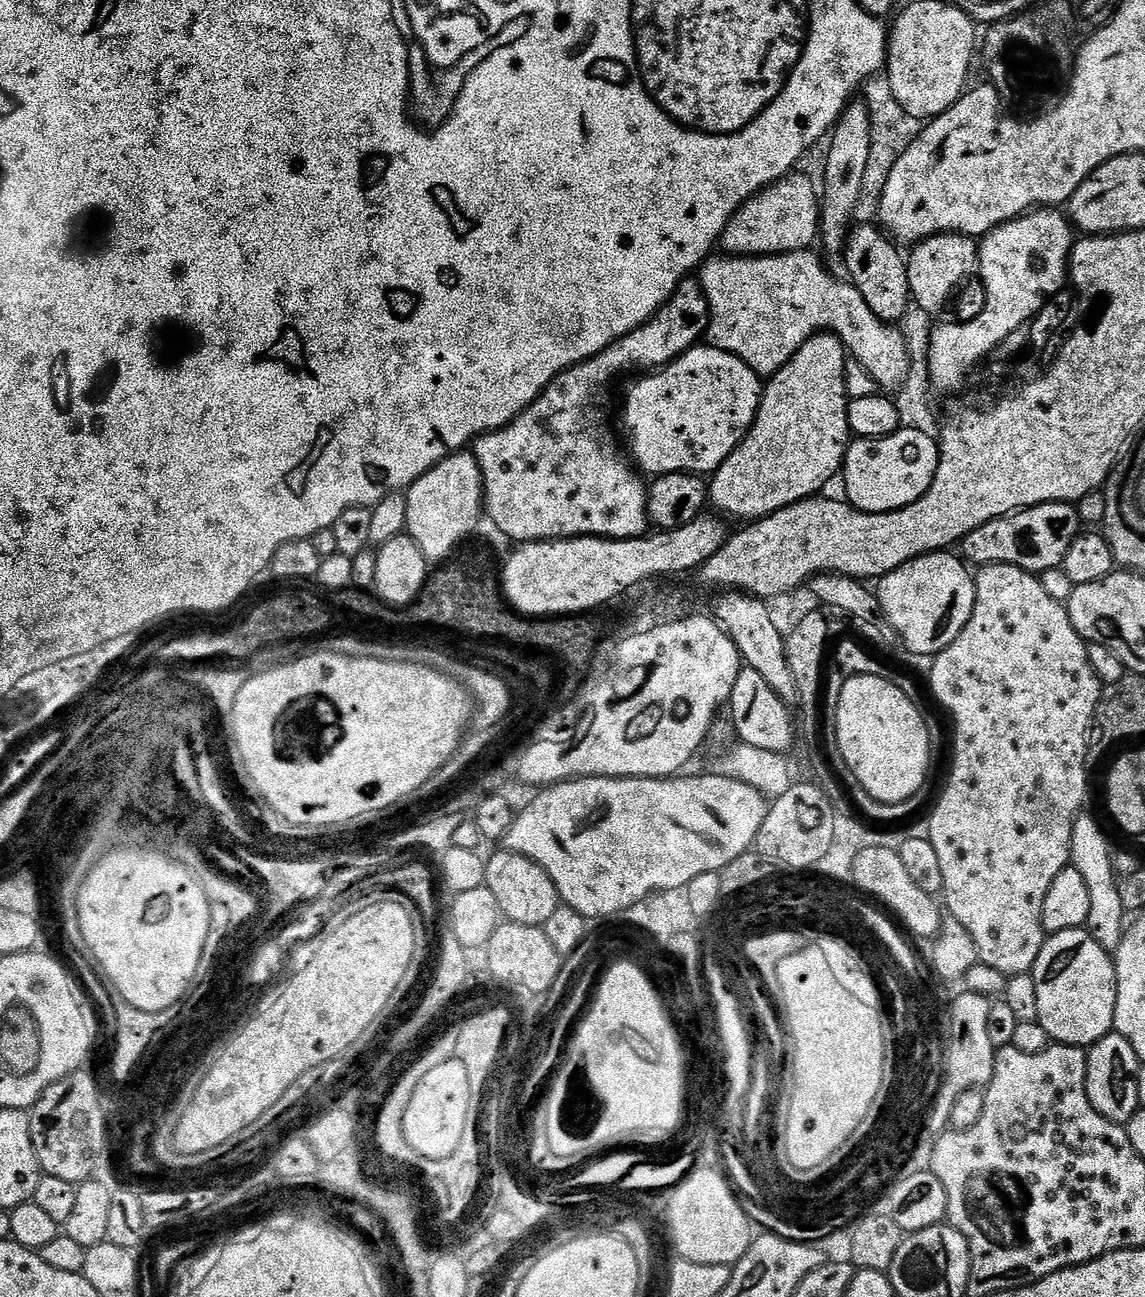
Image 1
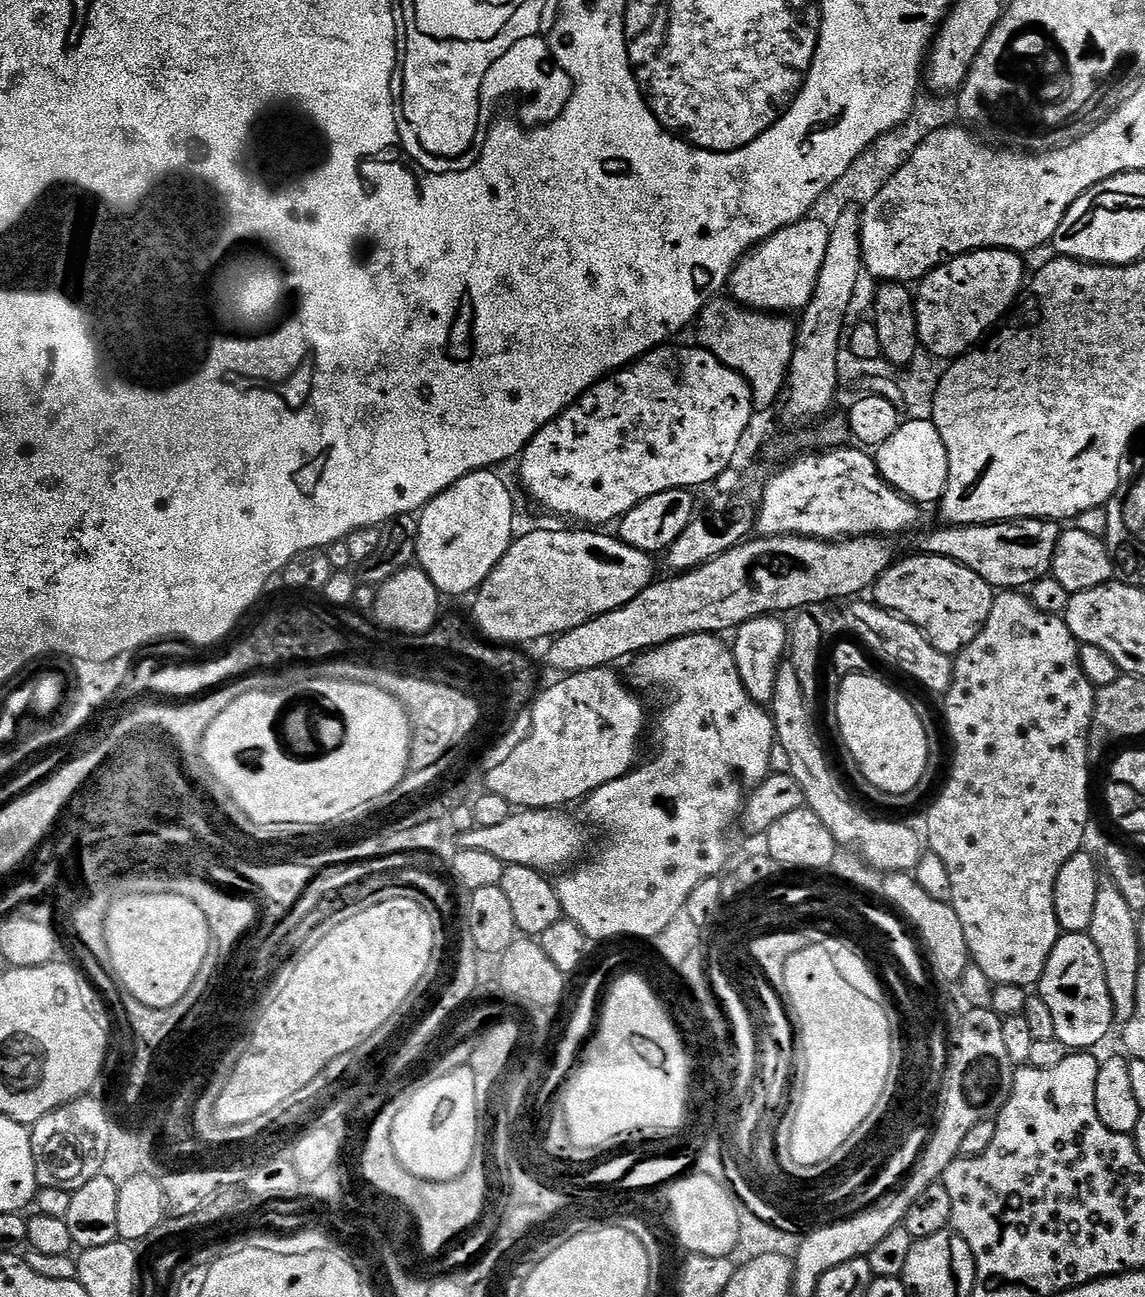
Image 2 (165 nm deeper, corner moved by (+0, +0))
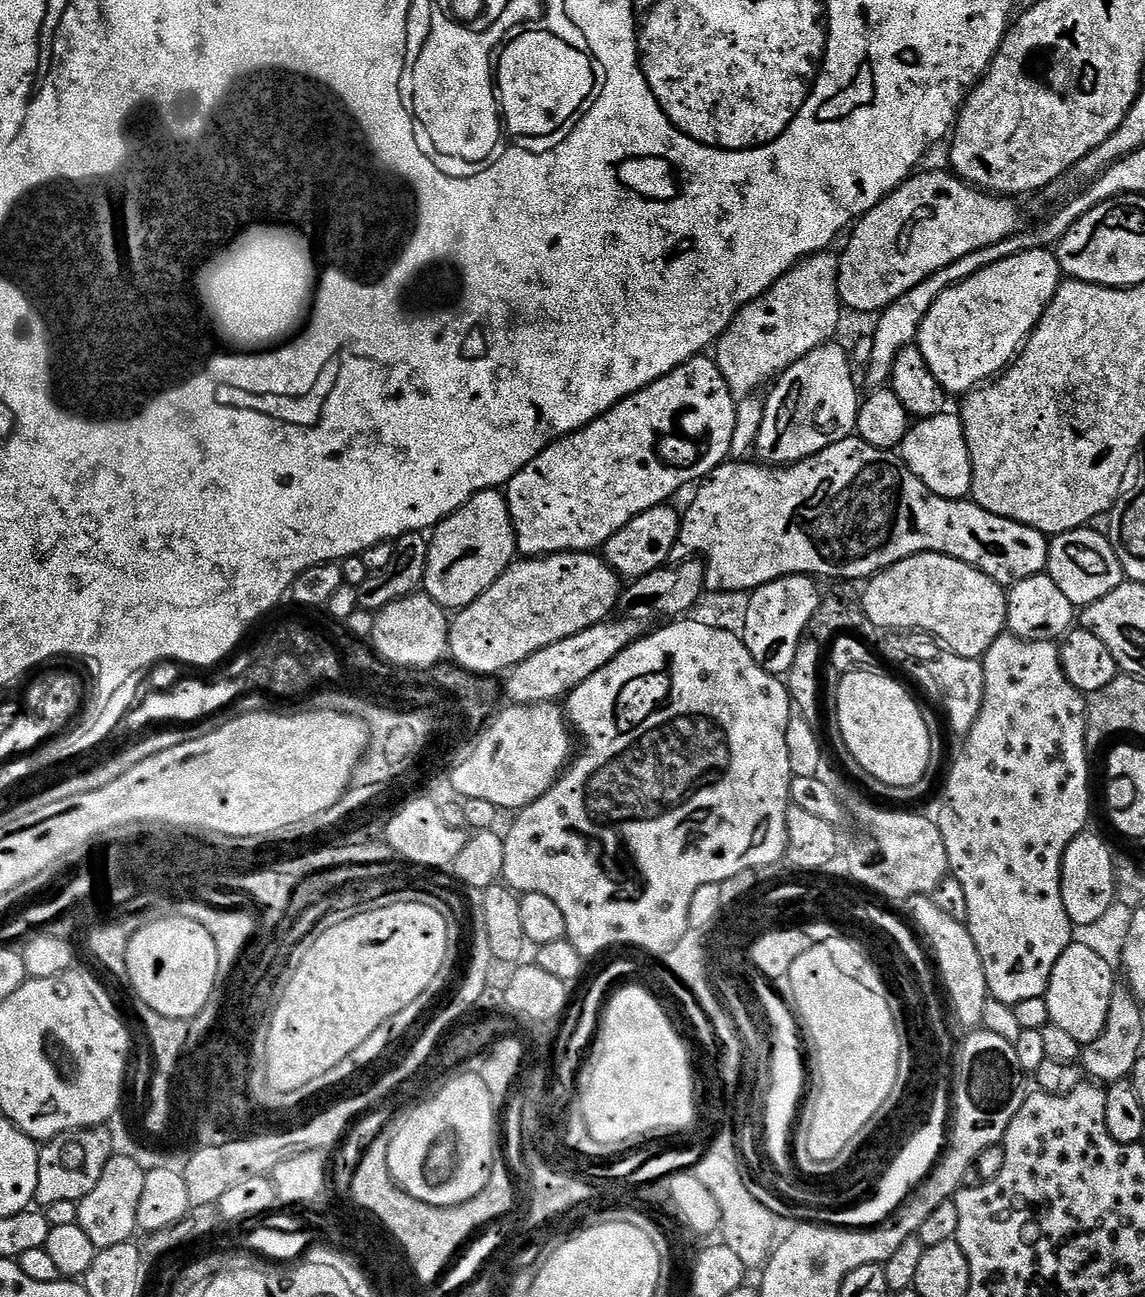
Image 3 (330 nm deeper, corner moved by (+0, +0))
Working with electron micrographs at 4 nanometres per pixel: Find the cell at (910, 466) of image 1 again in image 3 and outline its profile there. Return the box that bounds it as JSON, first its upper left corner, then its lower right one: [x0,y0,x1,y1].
[899,410,972,500]

